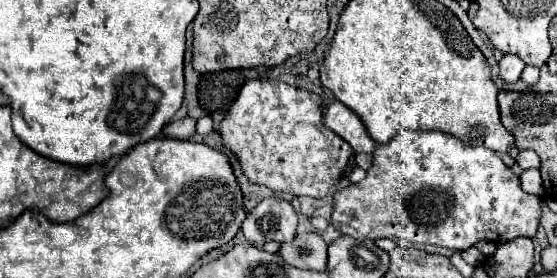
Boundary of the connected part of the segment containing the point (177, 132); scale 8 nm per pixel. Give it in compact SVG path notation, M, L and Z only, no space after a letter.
M186 116L182 120L174 120L170 124L164 126L164 134L170 136L170 138L182 138L182 140L188 140L196 134L196 120Z

